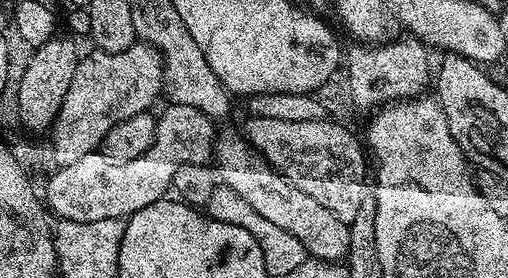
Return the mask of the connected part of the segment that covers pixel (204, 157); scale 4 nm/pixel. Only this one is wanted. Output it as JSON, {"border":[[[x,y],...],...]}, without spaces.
{"border":[[[169,103],[164,113],[156,116],[156,141],[138,158],[130,162],[120,162],[103,151],[97,150],[86,154],[78,162],[65,168],[57,168],[48,180],[48,189],[43,189],[42,199],[53,217],[70,222],[102,222],[103,220],[124,220],[133,216],[138,210],[150,206],[154,202],[165,199],[169,195],[174,174],[183,164],[208,164],[214,156],[214,141],[217,129],[212,129],[213,117],[202,114],[202,110],[194,110],[194,106],[182,106]]]}

